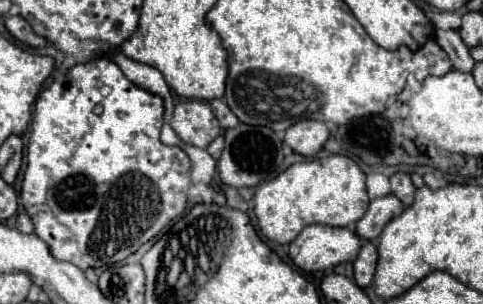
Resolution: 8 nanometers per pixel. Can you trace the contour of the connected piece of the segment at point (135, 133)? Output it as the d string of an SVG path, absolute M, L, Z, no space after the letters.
M97 58L69 68L61 80L39 94L33 116L21 204L31 216L35 234L49 244L57 260L67 260L81 270L121 262L185 212L191 162L179 146L159 142L163 100L127 80L113 60Z

